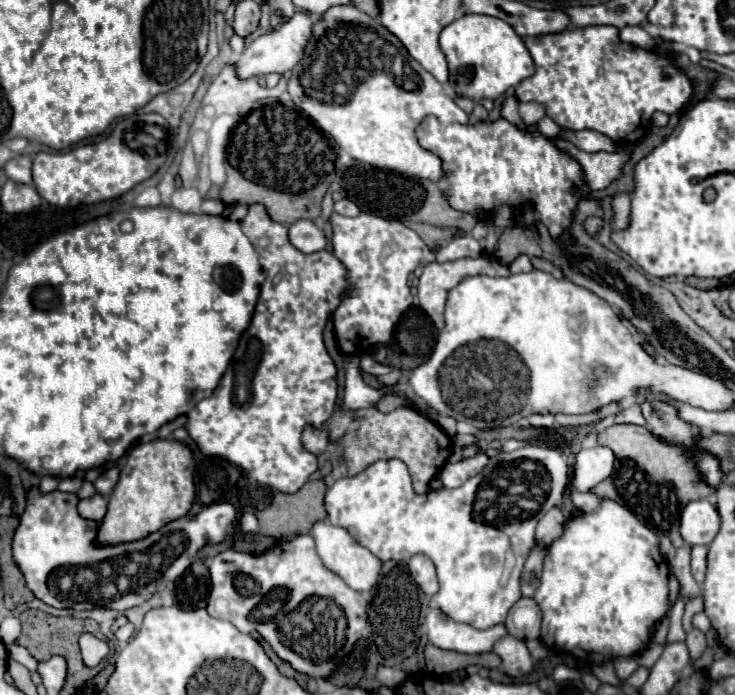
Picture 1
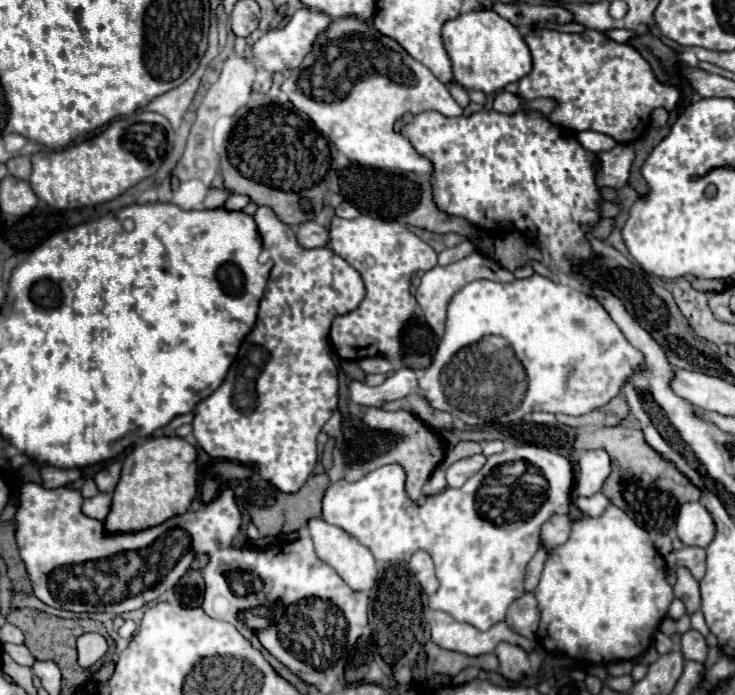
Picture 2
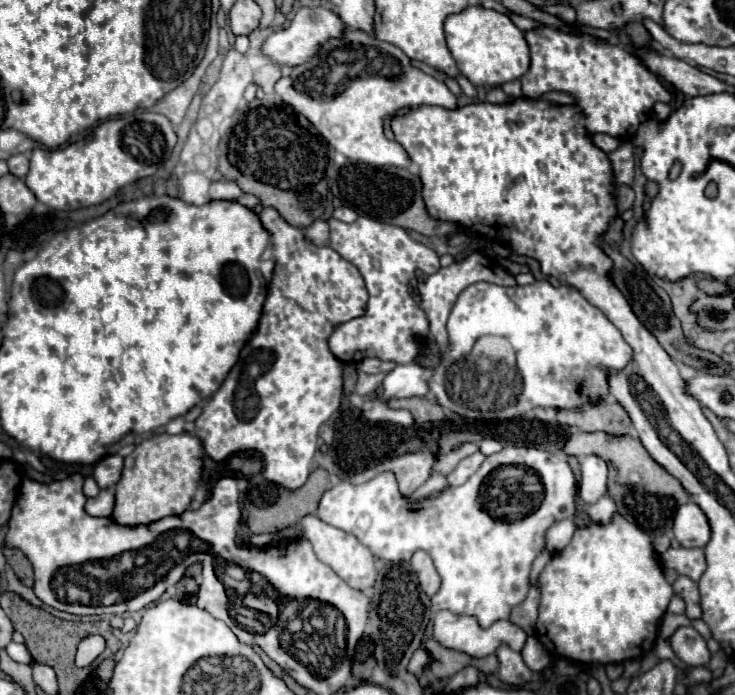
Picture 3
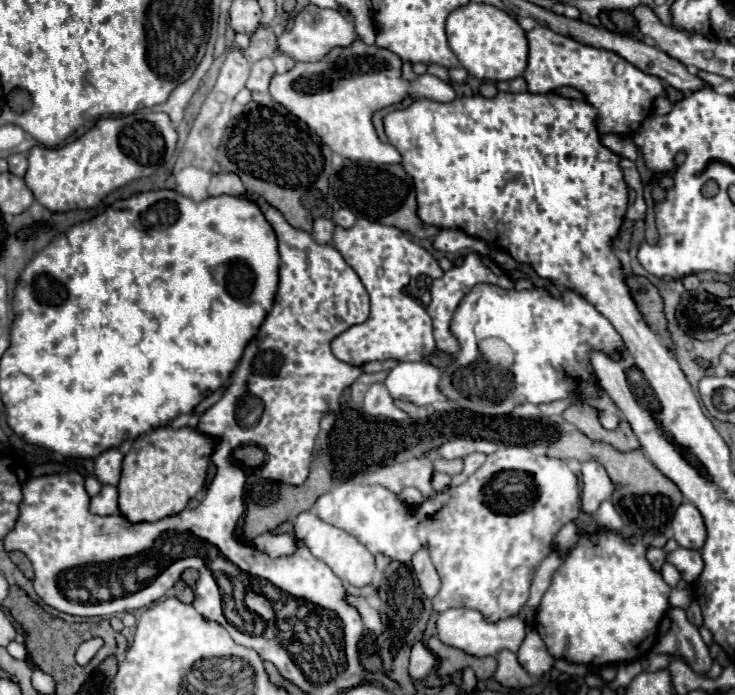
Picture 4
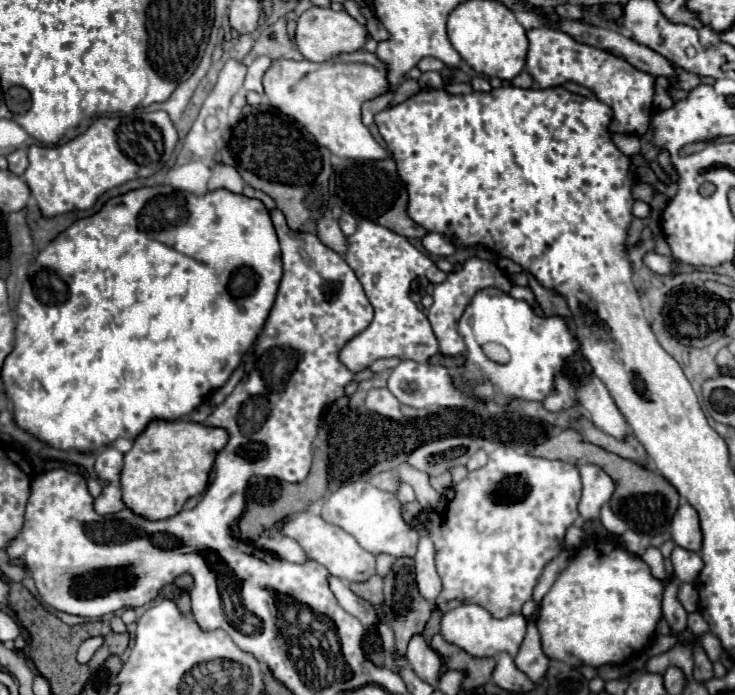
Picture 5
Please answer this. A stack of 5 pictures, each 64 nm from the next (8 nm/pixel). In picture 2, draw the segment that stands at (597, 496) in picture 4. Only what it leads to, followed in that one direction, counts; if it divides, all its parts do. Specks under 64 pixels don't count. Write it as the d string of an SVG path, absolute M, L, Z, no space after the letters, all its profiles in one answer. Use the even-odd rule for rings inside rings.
M588 450L578 458L580 476L576 478L578 496L594 496L602 490L604 480L610 474L610 460L604 450Z

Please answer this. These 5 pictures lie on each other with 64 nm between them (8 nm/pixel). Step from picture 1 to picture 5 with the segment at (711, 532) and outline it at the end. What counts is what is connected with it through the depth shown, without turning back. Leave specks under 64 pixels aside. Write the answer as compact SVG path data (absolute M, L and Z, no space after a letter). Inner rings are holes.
M682 502L672 518L672 538L678 546L686 550L700 552L702 548L702 532L698 524L698 514L688 502Z

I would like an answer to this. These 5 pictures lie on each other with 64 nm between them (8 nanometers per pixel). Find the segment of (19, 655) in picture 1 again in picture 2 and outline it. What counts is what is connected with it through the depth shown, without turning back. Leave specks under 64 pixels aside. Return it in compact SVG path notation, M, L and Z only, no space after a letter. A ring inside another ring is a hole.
M6 644L3 645L1 652L6 652L16 664L20 666L28 666L31 668L35 663L35 658L24 644Z

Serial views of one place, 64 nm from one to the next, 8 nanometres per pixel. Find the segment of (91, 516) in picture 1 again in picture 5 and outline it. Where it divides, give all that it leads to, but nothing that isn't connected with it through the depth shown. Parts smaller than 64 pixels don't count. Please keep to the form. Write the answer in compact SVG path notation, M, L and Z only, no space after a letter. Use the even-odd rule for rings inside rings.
M108 484L104 486L102 494L94 500L94 508L100 514L112 514L112 512L120 512L126 508L124 500L122 500L122 490L118 484Z

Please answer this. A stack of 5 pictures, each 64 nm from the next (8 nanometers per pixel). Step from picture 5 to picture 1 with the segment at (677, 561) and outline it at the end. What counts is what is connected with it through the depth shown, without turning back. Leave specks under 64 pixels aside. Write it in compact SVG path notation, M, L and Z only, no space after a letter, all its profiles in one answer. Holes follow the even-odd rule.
M692 546L690 550L690 564L692 564L692 576L698 584L704 582L704 574L706 574L706 554L708 548L706 546Z

